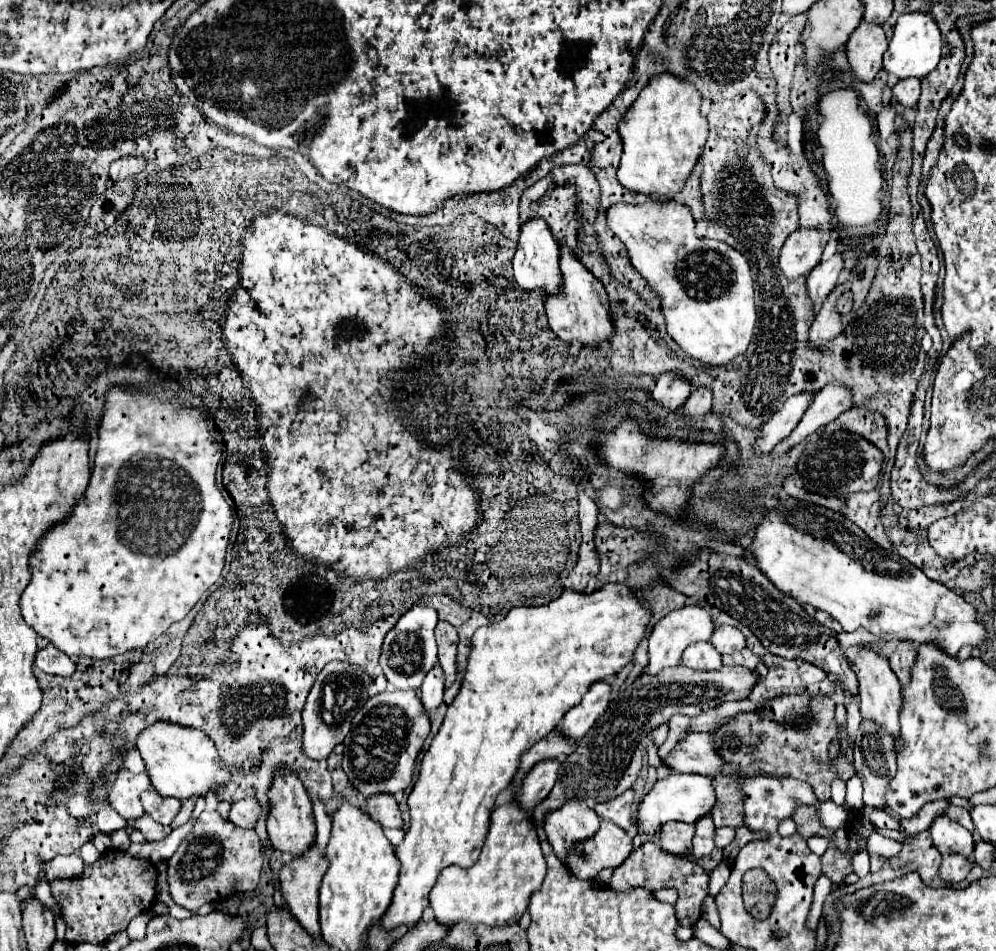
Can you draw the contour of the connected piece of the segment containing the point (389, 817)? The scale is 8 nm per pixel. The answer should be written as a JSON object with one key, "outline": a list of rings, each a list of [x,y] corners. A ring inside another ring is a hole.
{"outline":[[[376,793],[366,799],[368,815],[378,821],[382,827],[396,827],[402,829],[402,815],[398,803],[388,793]]]}

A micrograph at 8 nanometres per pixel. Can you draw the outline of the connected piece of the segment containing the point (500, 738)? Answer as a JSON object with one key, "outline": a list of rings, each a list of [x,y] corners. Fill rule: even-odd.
{"outline":[[[606,583],[592,593],[566,589],[548,605],[514,607],[502,621],[480,627],[474,633],[462,689],[450,705],[438,735],[432,739],[432,745],[422,759],[418,781],[408,797],[410,829],[406,831],[404,841],[396,847],[396,857],[400,859],[402,869],[392,905],[380,921],[382,927],[394,929],[402,923],[414,925],[428,907],[428,893],[440,871],[450,865],[470,867],[478,859],[496,797],[512,783],[520,755],[544,739],[562,721],[562,717],[564,721],[558,729],[568,739],[580,741],[582,735],[586,735],[610,703],[612,689],[602,679],[616,675],[632,661],[636,647],[646,639],[648,623],[650,605],[646,601],[638,599],[634,591],[622,583]]]}

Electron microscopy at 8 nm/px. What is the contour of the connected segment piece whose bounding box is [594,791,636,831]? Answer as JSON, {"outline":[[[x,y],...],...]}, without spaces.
{"outline":[[[626,791],[620,797],[606,801],[606,803],[598,803],[594,807],[594,811],[600,815],[600,819],[608,819],[612,823],[616,823],[622,829],[632,829],[636,823],[636,813],[634,813],[634,791]]]}

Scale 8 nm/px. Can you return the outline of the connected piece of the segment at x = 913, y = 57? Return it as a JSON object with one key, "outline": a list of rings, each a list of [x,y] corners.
{"outline":[[[912,11],[912,13],[900,15],[896,21],[890,47],[884,55],[884,69],[896,75],[898,79],[906,79],[906,77],[922,79],[938,65],[940,55],[942,55],[942,35],[940,35],[938,23],[930,13]]]}

